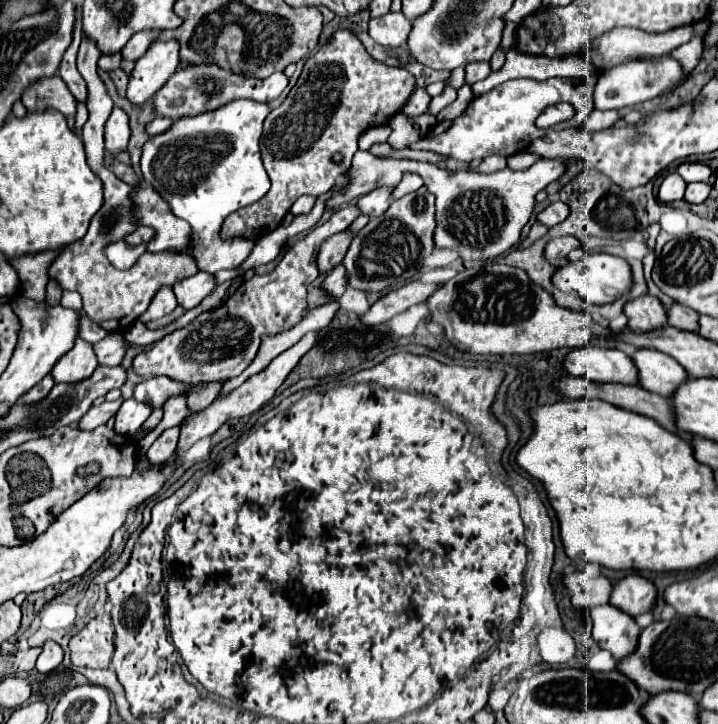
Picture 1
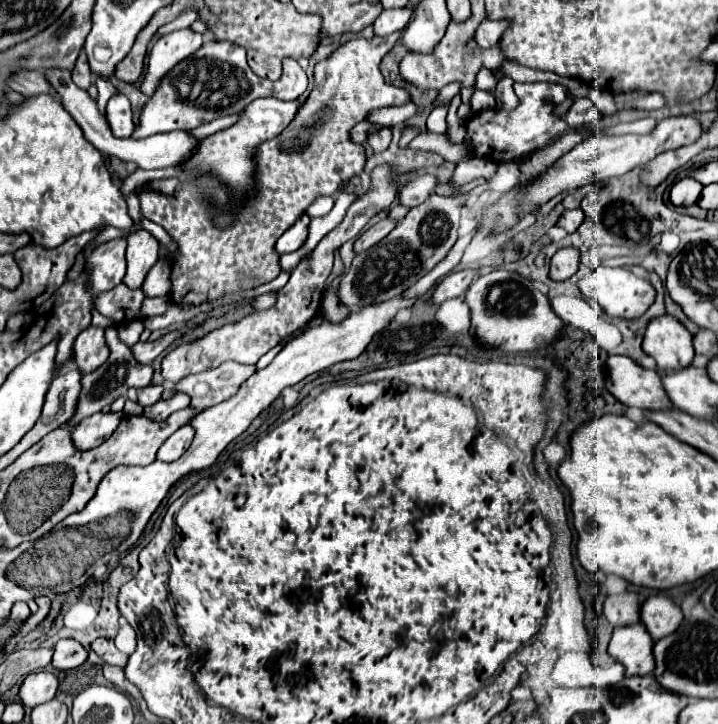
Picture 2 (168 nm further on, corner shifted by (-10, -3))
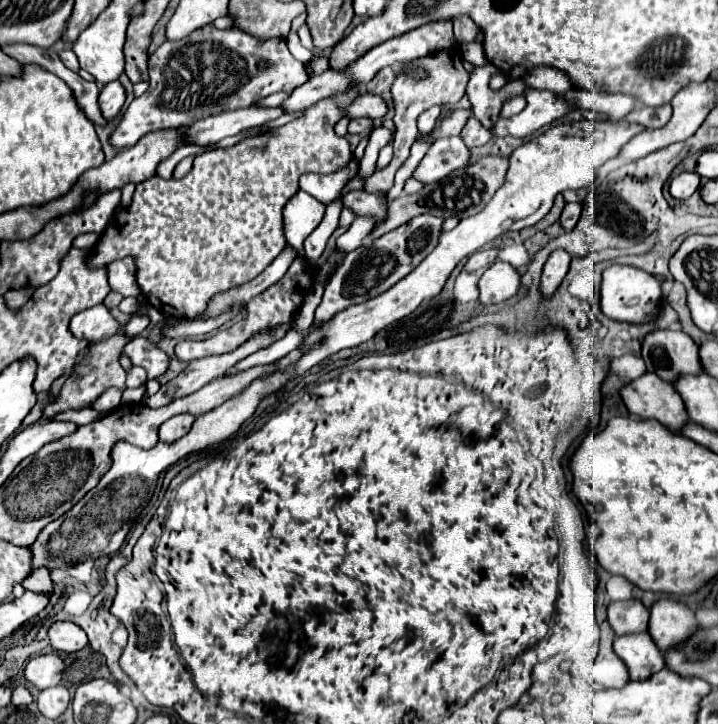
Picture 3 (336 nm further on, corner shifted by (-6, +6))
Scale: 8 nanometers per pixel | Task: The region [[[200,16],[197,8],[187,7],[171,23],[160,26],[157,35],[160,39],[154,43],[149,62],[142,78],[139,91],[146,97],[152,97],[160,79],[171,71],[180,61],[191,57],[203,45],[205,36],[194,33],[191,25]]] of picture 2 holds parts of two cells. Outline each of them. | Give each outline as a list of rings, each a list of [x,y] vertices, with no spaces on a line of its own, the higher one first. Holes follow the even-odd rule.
[[[187,7],[182,10],[180,15],[178,15],[176,19],[173,19],[171,23],[160,26],[160,28],[157,29],[156,34],[158,36],[164,36],[168,33],[175,32],[176,30],[191,27],[194,21],[196,21],[199,17],[197,8]]]
[[[191,27],[160,36],[160,39],[154,43],[151,53],[149,53],[150,60],[139,91],[144,93],[146,97],[152,97],[160,79],[171,71],[172,67],[180,64],[180,61],[186,57],[191,57],[200,49],[204,39],[203,34],[194,33]]]

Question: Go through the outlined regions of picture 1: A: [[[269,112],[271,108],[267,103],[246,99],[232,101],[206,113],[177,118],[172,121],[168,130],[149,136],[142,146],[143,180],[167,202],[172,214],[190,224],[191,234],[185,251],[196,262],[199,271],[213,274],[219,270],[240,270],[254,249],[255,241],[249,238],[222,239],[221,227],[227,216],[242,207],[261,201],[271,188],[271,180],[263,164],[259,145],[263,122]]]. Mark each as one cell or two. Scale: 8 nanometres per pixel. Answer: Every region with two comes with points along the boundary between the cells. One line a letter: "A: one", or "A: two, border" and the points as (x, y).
A: one

